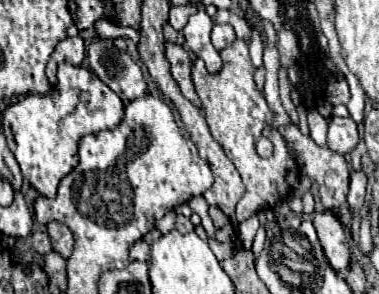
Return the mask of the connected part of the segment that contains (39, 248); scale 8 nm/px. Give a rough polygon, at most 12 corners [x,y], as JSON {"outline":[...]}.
{"outline":[[45,232],[31,234],[31,246],[41,256],[51,252]]}

